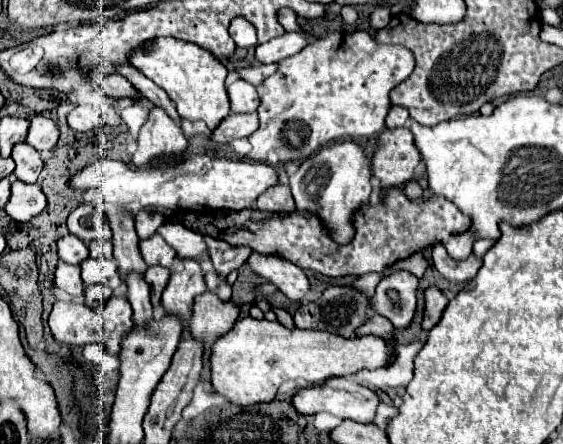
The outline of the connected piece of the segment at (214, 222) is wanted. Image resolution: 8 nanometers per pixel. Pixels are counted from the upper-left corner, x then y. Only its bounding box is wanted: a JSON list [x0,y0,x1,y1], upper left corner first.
[174,188,472,278]

